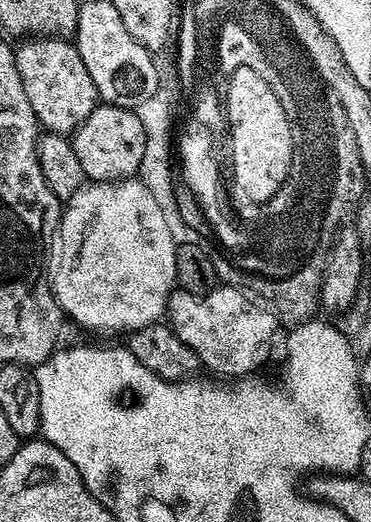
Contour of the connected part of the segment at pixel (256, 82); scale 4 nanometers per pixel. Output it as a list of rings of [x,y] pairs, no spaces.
[[[240,67],[236,71],[229,73],[226,80],[228,80],[228,102],[226,98],[226,126],[230,131],[230,147],[232,146],[232,160],[236,163],[234,167],[234,174],[240,178],[240,187],[247,193],[247,195],[257,198],[259,200],[266,200],[268,195],[273,195],[278,192],[281,182],[284,178],[284,171],[287,169],[287,140],[288,140],[288,126],[282,124],[282,116],[280,115],[280,106],[272,99],[272,90],[270,84],[266,80],[262,80],[262,76],[258,76],[258,72],[254,72],[254,68]]]

